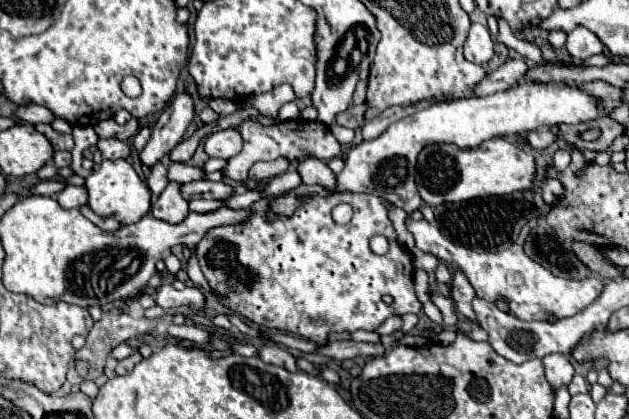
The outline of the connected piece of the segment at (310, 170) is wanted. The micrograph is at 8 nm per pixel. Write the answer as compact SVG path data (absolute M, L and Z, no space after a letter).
M308 157L298 165L298 173L302 175L302 181L306 185L320 185L330 193L336 191L336 175L328 169L324 161L316 161L314 157Z

